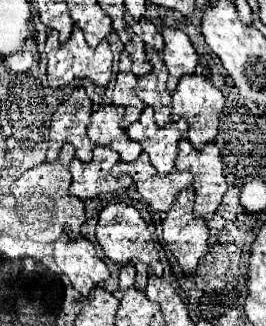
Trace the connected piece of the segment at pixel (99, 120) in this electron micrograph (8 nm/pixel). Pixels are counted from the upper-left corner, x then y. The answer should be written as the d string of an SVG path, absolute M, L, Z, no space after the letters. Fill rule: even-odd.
M100 107L92 113L88 125L88 137L96 145L110 147L120 153L120 161L134 161L142 147L140 143L126 137L126 131L120 127L120 119L124 117L124 107Z

